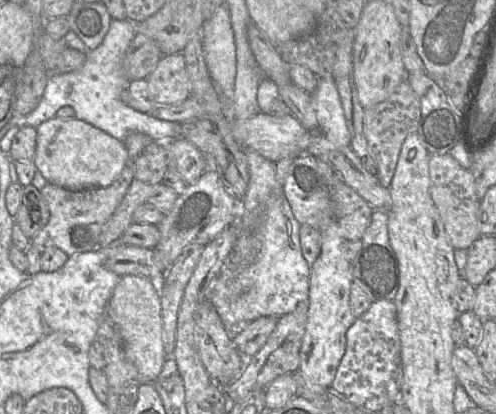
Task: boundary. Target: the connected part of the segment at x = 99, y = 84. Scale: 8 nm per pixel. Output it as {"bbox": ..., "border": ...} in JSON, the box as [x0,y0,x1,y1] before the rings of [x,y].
{"bbox":[18,19,184,142],"border":[[[112,19],[101,44],[85,53],[84,65],[73,72],[50,74],[38,106],[26,115],[19,115],[18,119],[27,121],[25,124],[39,125],[55,117],[61,107],[70,106],[75,110],[75,118],[103,130],[120,141],[134,132],[145,134],[155,142],[184,137],[183,123],[165,121],[150,113],[138,112],[121,100],[122,91],[127,89],[129,84],[122,71],[122,61],[137,34],[135,27],[136,24],[128,19]]]}

